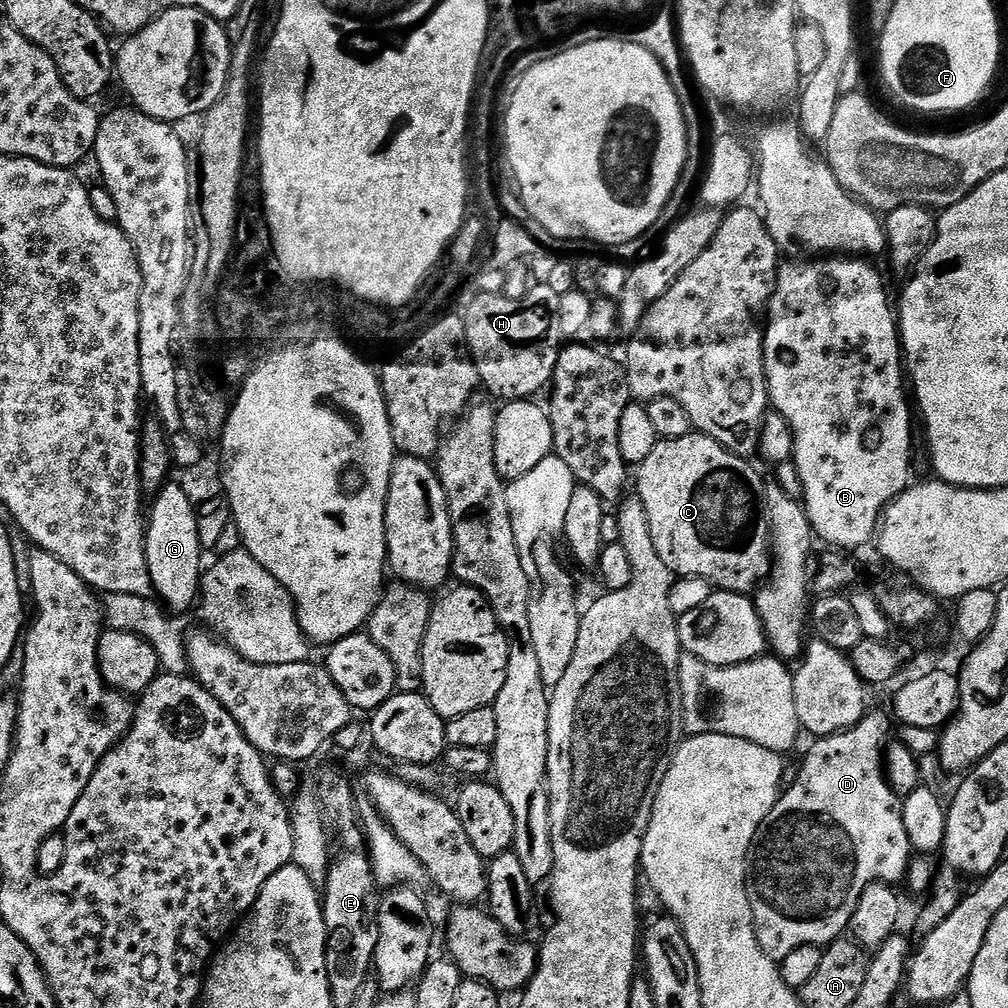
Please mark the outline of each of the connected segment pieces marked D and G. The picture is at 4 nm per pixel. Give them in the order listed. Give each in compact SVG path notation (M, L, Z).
M869 711L859 720L853 728L847 728L845 732L835 732L833 736L822 736L815 741L812 749L803 753L800 767L800 776L793 785L785 787L779 800L776 801L774 810L766 814L762 826L756 832L756 838L752 842L752 850L748 854L748 897L756 923L758 942L762 950L772 960L777 962L784 960L790 950L798 950L798 946L815 944L827 946L834 940L841 939L849 931L852 923L852 915L856 912L858 898L862 898L862 890L876 881L893 886L899 885L905 879L910 861L914 856L914 849L910 838L906 834L906 822L902 822L902 800L895 789L892 788L885 776L885 765L882 757L885 755L886 739L884 735L891 730L893 721L887 712Z
M179 482L165 484L153 500L156 501L153 504L151 501L150 511L146 516L146 535L144 538L146 562L150 570L155 595L173 613L181 614L180 612L186 611L192 603L193 605L197 603L200 594L200 581L202 579L200 555L202 555L202 549L198 538L197 505L193 504L186 496Z

